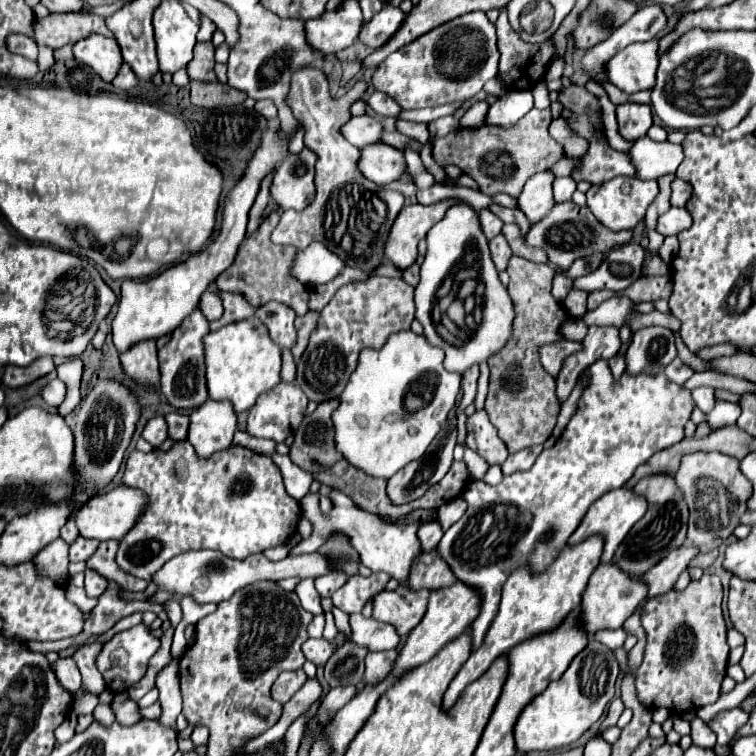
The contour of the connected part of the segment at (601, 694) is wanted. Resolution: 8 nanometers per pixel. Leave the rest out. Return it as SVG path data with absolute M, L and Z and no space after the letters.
M590 641L588 647L572 659L564 675L550 681L550 685L522 709L514 725L516 751L554 751L578 741L602 717L606 705L612 701L616 679L618 661L612 649L598 641Z

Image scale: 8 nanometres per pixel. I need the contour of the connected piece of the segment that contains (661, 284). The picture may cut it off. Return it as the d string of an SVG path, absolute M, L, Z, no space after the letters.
M664 275L642 277L636 283L632 283L630 287L626 287L624 291L620 291L620 295L628 297L634 303L654 301L654 299L668 299L670 293L672 293L672 279L664 277Z

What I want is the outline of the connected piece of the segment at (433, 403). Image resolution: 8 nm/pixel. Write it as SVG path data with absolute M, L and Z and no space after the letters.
M412 331L390 335L380 351L364 349L360 353L358 367L354 369L346 389L338 397L340 405L332 413L336 451L340 451L350 465L380 479L390 479L410 461L422 457L430 441L438 435L442 423L446 423L448 411L454 407L460 389L460 375L446 371L442 363L444 351L428 345L422 335L414 335Z

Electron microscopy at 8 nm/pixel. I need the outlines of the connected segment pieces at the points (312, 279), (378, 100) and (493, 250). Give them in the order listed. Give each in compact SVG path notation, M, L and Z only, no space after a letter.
M310 243L304 251L296 253L292 275L296 275L296 279L306 287L316 287L332 281L344 267L344 261L328 251L322 243Z
M372 93L370 99L368 99L368 105L378 113L378 115L384 115L384 117L396 117L400 113L400 107L394 99L388 99L388 95L384 93Z
M502 233L496 235L496 237L488 243L488 247L490 247L490 255L492 255L492 261L494 261L496 269L498 269L498 273L502 273L502 271L508 267L508 259L512 257L512 251L510 251L504 235L502 235Z

